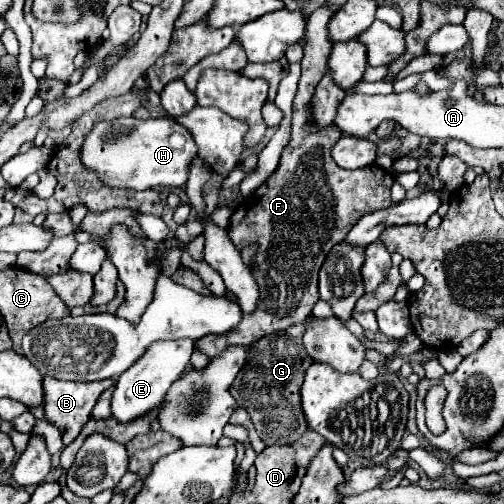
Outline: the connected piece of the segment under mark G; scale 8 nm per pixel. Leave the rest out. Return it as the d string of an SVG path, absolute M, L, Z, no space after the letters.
M309 316L301 324L289 326L285 332L273 332L273 336L263 336L261 340L253 342L249 346L249 360L245 362L245 368L241 368L229 388L237 404L249 412L259 438L267 446L297 442L307 428L301 410L299 388L303 384L305 370L313 364L301 342L309 320L315 320L315 316Z

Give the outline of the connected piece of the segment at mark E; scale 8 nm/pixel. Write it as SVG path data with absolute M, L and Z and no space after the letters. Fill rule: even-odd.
M193 340L153 342L145 350L145 354L119 376L117 388L115 388L115 394L111 400L113 418L117 418L119 422L129 422L129 420L135 420L135 418L147 414L155 406L159 406L165 398L165 392L169 390L169 384L173 384L173 380L177 380L177 376L181 376L181 372L187 370L191 354L193 354Z

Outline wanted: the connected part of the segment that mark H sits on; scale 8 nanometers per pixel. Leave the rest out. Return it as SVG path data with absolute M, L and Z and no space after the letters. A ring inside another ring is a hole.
M115 118L97 122L91 132L85 136L81 144L81 162L87 170L95 172L97 178L105 186L113 188L129 188L129 190L149 190L159 186L171 186L179 188L187 182L189 162L197 156L197 144L193 142L193 136L185 132L183 126L179 126L175 120L169 118Z

